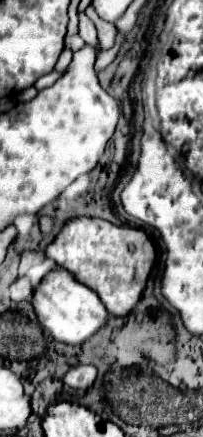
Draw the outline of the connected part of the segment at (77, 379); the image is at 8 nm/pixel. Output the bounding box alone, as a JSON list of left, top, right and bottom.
[63,365,97,389]

